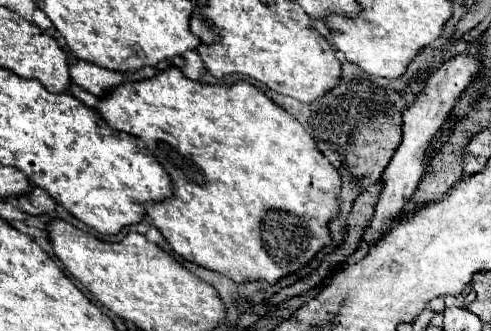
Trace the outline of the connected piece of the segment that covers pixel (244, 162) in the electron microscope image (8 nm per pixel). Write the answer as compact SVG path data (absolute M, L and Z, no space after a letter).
M170 66L166 68L162 74L148 78L148 80L140 80L140 82L128 82L122 84L114 90L110 90L106 96L100 98L100 106L98 106L100 116L106 120L106 124L114 130L132 134L142 138L148 146L152 146L152 154L156 156L156 160L166 168L166 172L170 172L172 182L174 182L174 196L164 200L164 202L156 202L156 204L146 204L146 214L152 218L154 226L162 232L162 236L168 240L170 248L182 256L188 262L194 262L202 268L220 272L228 278L232 278L238 284L248 284L248 282L260 282L266 280L268 284L276 284L278 280L282 280L284 276L296 274L300 268L304 268L324 246L328 246L332 242L330 230L326 228L330 220L334 220L338 216L340 210L340 174L338 170L326 160L326 156L318 150L318 146L314 144L312 136L308 136L308 132L302 128L302 124L298 124L286 110L282 110L278 104L274 104L262 90L258 90L256 86L248 84L248 82L236 82L232 86L210 86L210 84L202 84L202 82L194 82L188 80L178 68Z

